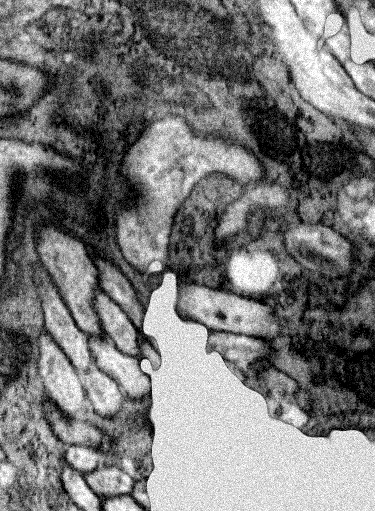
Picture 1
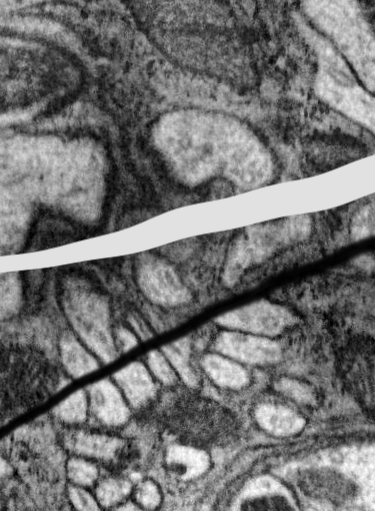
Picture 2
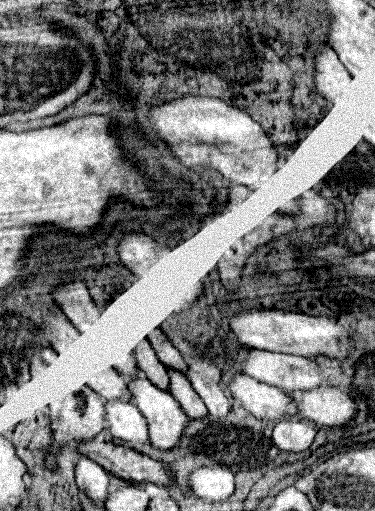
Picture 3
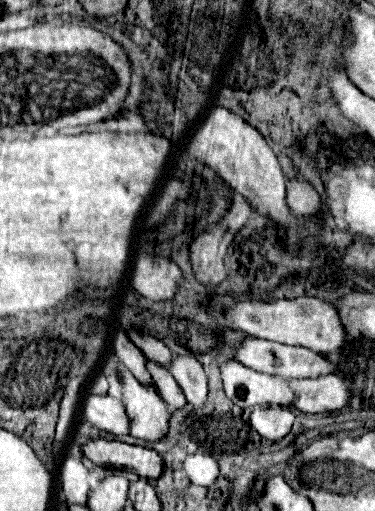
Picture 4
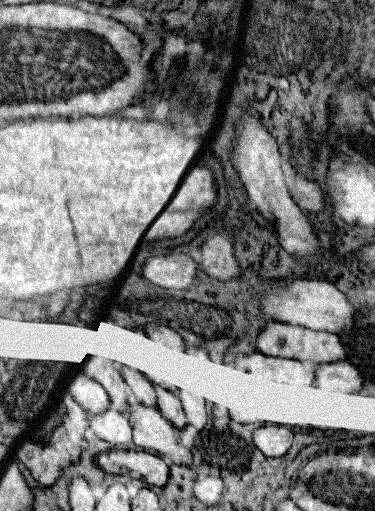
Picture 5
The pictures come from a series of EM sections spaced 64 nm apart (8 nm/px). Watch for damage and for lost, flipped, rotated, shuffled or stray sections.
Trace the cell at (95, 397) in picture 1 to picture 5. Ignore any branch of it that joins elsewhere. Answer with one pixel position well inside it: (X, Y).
(112, 427)

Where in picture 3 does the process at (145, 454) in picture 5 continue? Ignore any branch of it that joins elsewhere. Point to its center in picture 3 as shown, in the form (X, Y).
(121, 461)

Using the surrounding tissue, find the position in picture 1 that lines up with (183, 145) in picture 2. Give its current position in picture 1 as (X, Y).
(181, 147)

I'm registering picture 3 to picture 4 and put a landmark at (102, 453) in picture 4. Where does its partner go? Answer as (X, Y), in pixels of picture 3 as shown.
(126, 467)

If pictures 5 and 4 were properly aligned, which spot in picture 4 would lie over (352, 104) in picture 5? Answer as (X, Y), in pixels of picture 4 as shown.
(352, 108)

